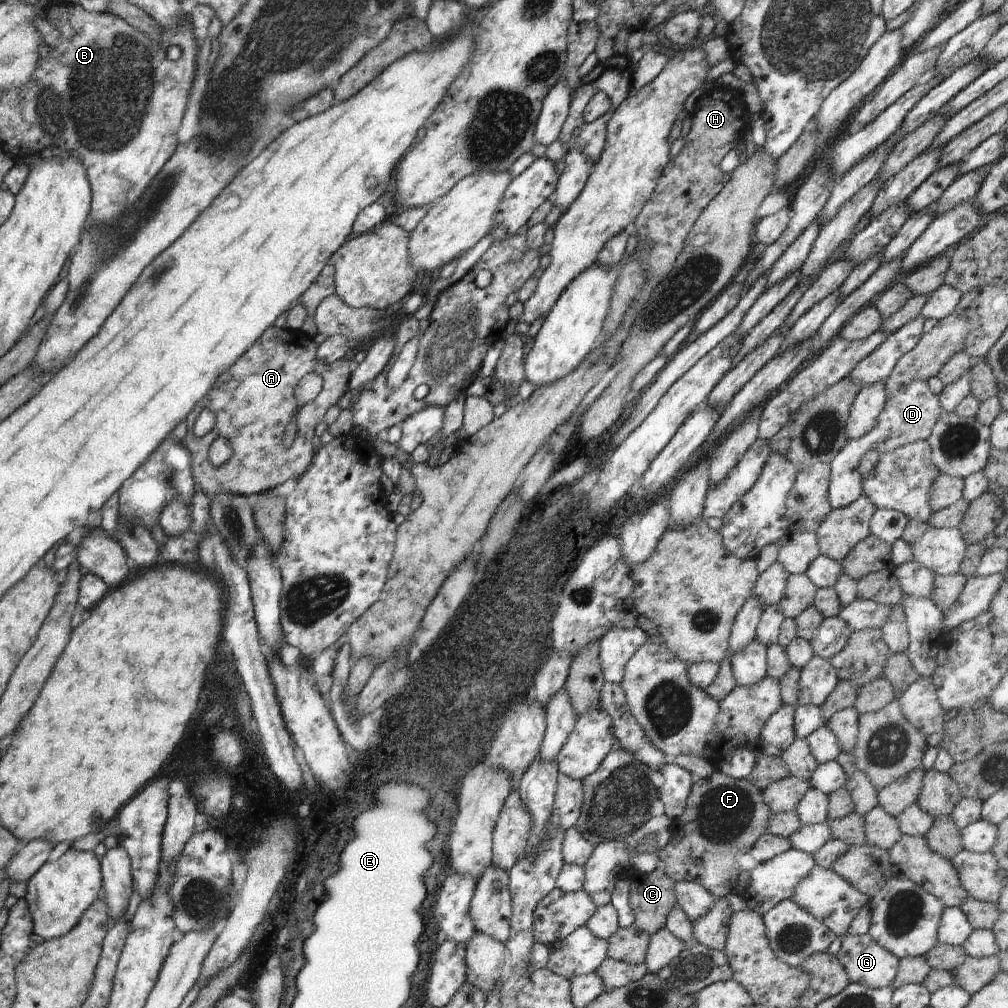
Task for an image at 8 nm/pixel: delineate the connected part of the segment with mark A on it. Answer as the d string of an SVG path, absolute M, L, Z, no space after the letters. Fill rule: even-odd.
M272 324L234 362L234 365L218 376L212 390L190 410L190 414L187 416L187 432L180 445L191 454L192 474L196 485L207 496L224 494L224 492L242 495L262 493L280 486L282 483L295 482L308 470L315 454L314 448L312 448L312 438L314 438L316 426L324 420L324 414L328 412L328 408L337 404L338 400L347 391L348 381L351 377L351 372L348 369L350 356L339 358L332 364L322 364L322 362L316 360L317 347L318 345L314 343L313 337L306 335L301 330L292 331L286 327L280 328ZM308 372L315 372L320 375L323 380L322 390L313 401L297 406L294 398L294 388L300 382L300 378L304 378ZM204 408L208 408L216 416L216 422L210 432L202 438L198 438L194 435L193 426ZM292 420L296 420L297 433L290 448L285 448L282 434L285 434L286 427ZM216 438L226 438L230 444L233 444L234 449L232 458L219 467L212 466L212 462L210 462L210 445Z

